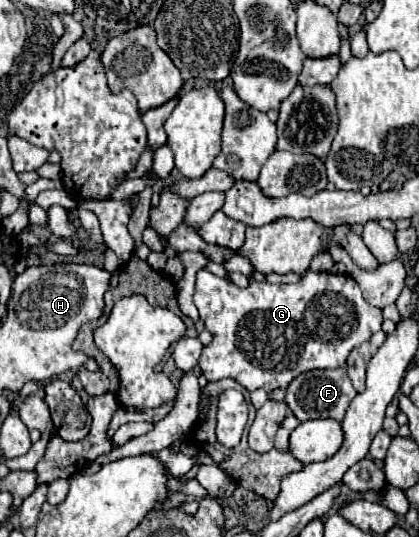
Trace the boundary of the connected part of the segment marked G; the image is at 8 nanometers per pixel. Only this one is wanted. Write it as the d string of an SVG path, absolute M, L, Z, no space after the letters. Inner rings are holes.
M199 269L193 301L199 309L199 317L203 319L205 329L213 335L211 343L205 345L205 349L201 351L199 369L209 381L231 377L247 391L265 389L269 393L277 387L285 389L299 373L311 369L341 367L345 365L347 355L355 347L365 343L375 331L379 331L383 323L381 309L367 305L355 279L341 273L307 271L307 275L293 285L253 281L249 283L249 287L241 289L235 283L209 273L207 269Z

